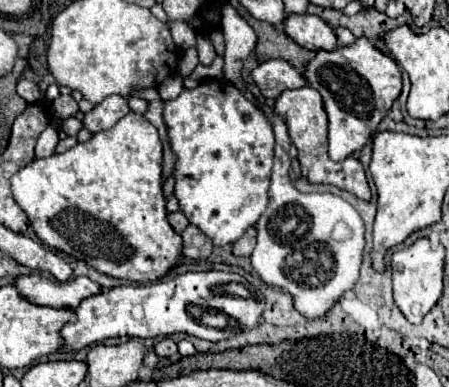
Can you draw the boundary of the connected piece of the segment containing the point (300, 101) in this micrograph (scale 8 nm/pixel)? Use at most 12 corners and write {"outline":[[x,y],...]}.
{"outline":[[284,90],[274,112],[288,124],[302,176],[370,200],[362,164],[328,158],[318,90]]}

